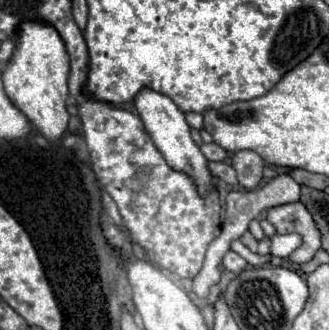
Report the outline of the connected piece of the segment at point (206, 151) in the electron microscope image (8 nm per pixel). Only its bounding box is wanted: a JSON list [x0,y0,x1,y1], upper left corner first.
[201,143,227,161]

